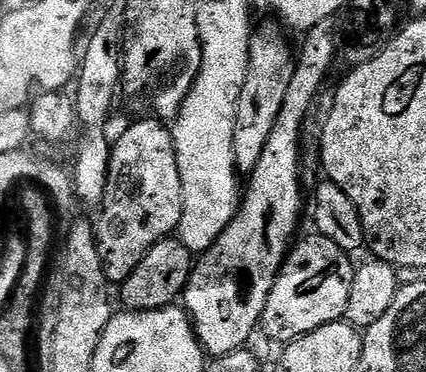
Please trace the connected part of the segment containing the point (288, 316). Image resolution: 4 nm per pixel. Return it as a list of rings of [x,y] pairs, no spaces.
[[[320,236],[312,237],[302,237],[290,249],[285,267],[275,280],[275,288],[271,288],[271,296],[267,296],[267,308],[261,317],[260,329],[280,344],[291,343],[304,334],[342,321],[345,317],[355,262],[349,259],[352,257],[346,250],[339,248],[339,244]]]

